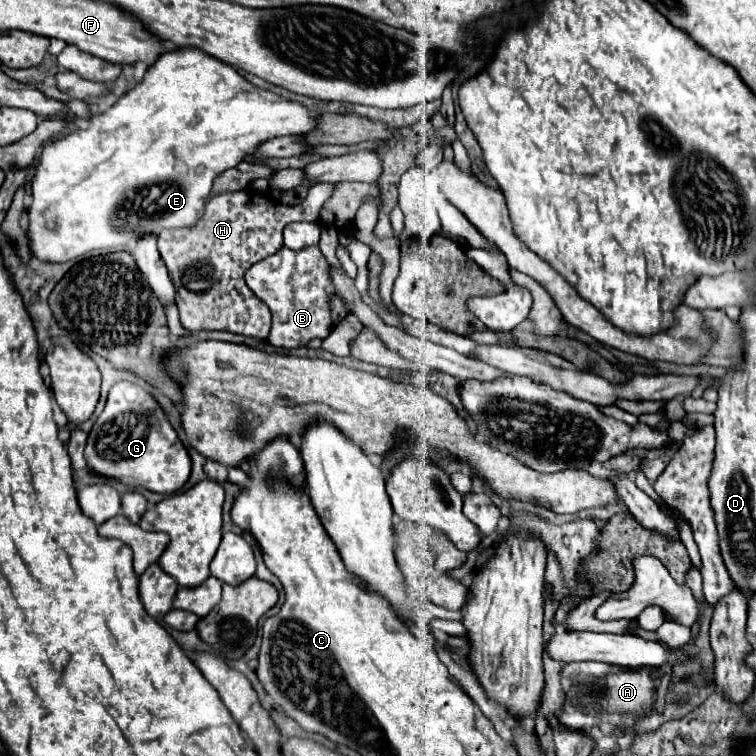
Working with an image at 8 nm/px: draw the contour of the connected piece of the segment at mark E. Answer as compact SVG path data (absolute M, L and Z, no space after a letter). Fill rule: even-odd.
M179 48L179 50L171 50L161 54L153 66L147 68L143 80L131 88L129 92L125 92L125 96L121 96L107 112L93 116L85 126L77 128L75 132L67 134L65 138L53 140L49 142L43 152L41 152L41 160L35 166L35 176L33 176L33 202L27 208L29 214L29 248L31 252L47 262L71 262L73 264L86 260L93 256L104 256L119 251L130 251L131 243L137 240L143 232L151 234L159 234L163 228L181 228L181 226L193 226L203 212L205 206L205 198L209 196L213 178L217 174L221 174L227 168L237 166L247 154L255 152L255 148L275 136L293 136L293 134L303 134L309 132L315 126L315 114L311 114L307 108L303 108L299 102L291 102L285 100L269 90L257 88L253 84L249 84L233 66L223 64L221 60L213 60L213 56L207 56L207 52L201 52L199 48Z

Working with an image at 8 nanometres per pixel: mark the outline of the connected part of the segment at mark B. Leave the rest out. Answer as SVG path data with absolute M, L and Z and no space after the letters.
M281 246L281 250L273 256L253 264L245 274L245 280L255 296L259 296L259 300L263 300L273 314L273 326L267 338L273 346L307 346L313 338L325 338L331 332L329 296L333 294L333 286L319 246L307 246L301 250Z

